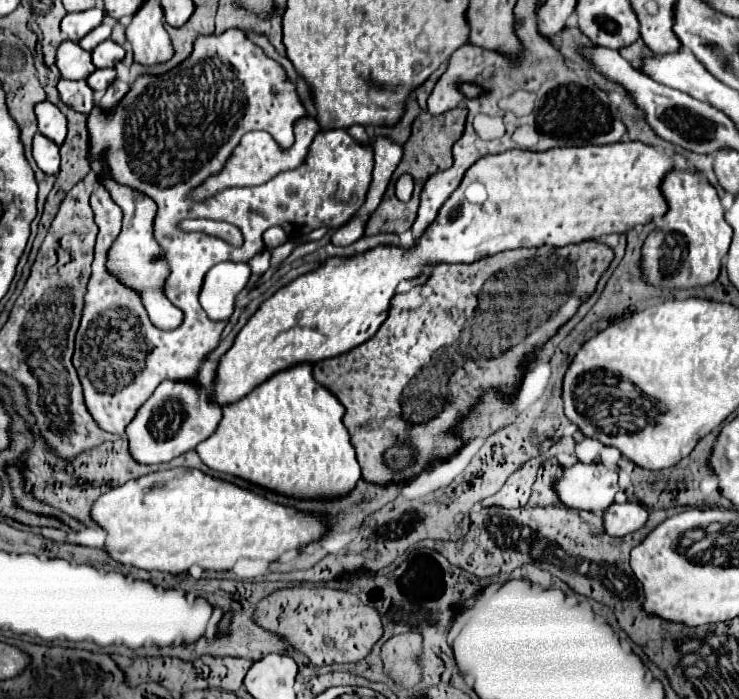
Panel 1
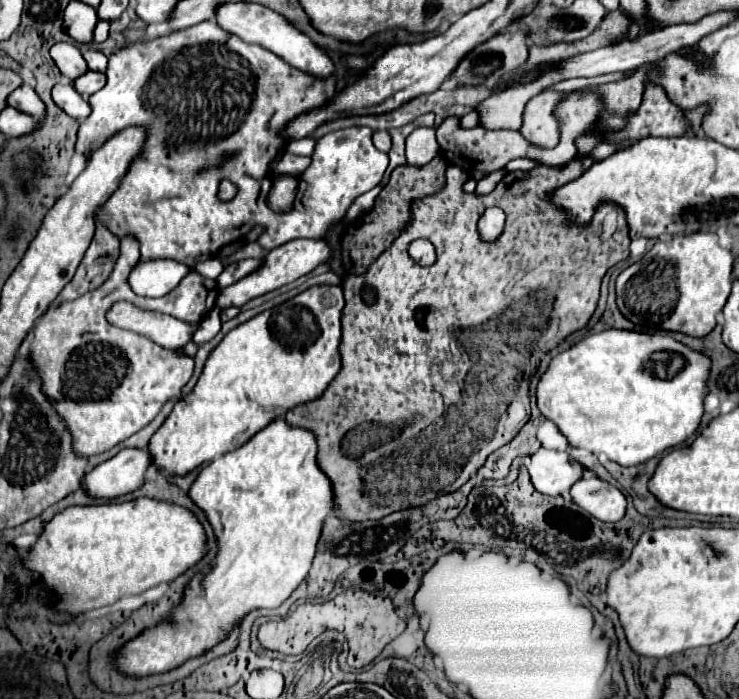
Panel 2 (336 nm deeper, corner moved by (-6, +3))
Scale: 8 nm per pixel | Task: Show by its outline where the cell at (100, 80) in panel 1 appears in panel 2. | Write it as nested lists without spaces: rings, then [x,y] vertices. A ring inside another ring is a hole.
[[[88,70],[86,74],[82,74],[74,80],[74,88],[80,94],[88,94],[88,96],[98,92],[104,84],[106,84],[106,76],[102,72],[92,72],[92,70]]]

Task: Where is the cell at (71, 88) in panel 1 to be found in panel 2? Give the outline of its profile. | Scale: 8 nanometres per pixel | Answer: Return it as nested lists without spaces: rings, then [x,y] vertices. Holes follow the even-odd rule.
[[[62,80],[52,88],[52,100],[72,118],[76,120],[84,120],[90,114],[90,106],[88,102],[82,100],[82,96],[76,92],[76,88],[72,86],[72,82]]]

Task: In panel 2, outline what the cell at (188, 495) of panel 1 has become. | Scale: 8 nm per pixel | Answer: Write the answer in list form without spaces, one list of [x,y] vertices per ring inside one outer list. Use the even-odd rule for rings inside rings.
[[[138,498],[124,504],[70,506],[64,512],[56,514],[48,524],[44,524],[38,540],[30,546],[28,556],[22,560],[22,566],[26,570],[42,574],[42,578],[46,580],[46,590],[56,596],[56,602],[52,606],[56,612],[80,616],[94,608],[110,606],[124,594],[142,594],[144,590],[154,588],[162,582],[172,582],[204,556],[204,542],[204,528],[196,520],[196,516],[176,504]]]

